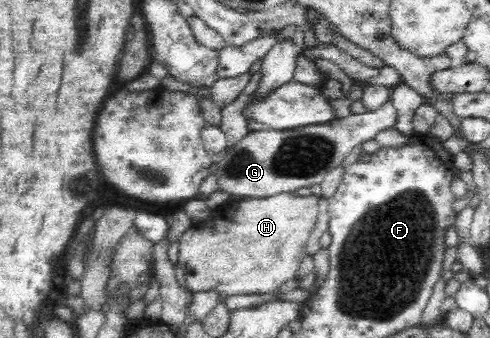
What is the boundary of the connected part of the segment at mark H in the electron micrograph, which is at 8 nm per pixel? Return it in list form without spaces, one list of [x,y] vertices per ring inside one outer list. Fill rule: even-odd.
[[[290,192],[266,198],[230,201],[215,209],[212,219],[192,223],[178,243],[179,263],[184,269],[188,292],[214,289],[227,296],[274,293],[298,273],[300,263],[308,255],[306,244],[318,219],[318,199],[314,194],[301,196]]]

